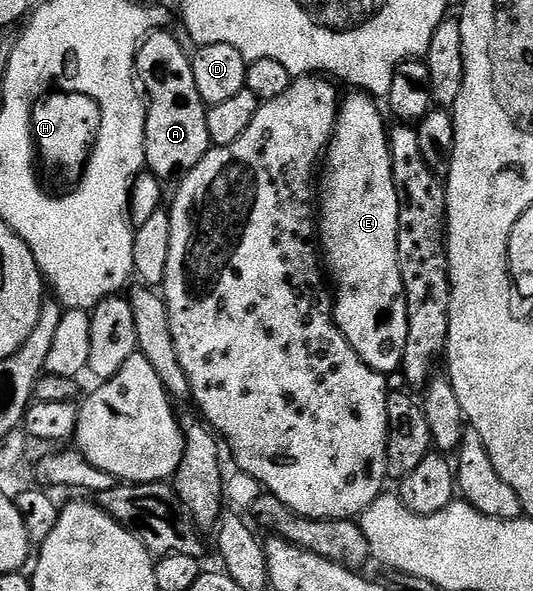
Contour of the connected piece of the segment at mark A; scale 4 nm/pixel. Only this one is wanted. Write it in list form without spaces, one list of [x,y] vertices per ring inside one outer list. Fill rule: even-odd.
[[[156,31],[139,42],[135,50],[133,73],[147,92],[143,119],[143,159],[155,177],[165,179],[186,171],[203,157],[211,145],[205,109],[193,83],[188,50],[179,46],[171,31]]]

